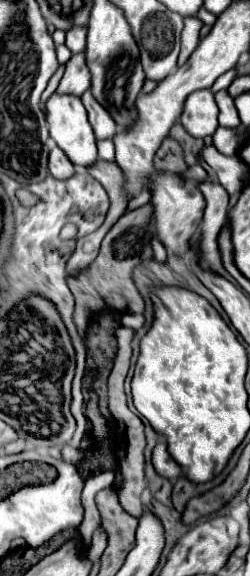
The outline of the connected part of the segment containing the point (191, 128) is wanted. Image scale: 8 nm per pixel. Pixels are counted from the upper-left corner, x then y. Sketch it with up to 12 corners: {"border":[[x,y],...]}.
{"border":[[210,90],[186,98],[180,116],[192,138],[218,128],[218,106]]}

